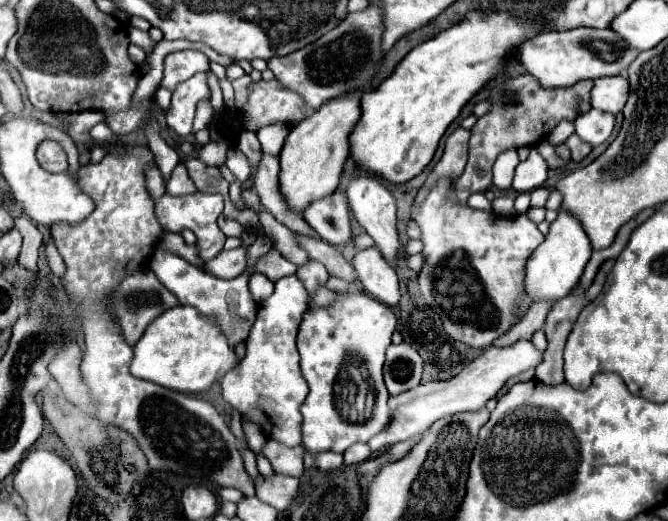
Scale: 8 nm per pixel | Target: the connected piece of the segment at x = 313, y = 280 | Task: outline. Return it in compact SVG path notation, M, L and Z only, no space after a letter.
M308 261L306 265L298 267L298 273L296 273L296 275L298 275L298 279L304 283L304 287L308 289L308 295L310 295L308 307L314 307L312 297L314 297L316 289L318 289L320 285L326 285L326 281L330 279L328 271L326 271L324 265L320 265L318 261Z

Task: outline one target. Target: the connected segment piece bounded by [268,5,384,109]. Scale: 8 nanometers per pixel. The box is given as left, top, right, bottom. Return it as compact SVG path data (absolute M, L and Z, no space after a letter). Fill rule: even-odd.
M370 5L360 13L346 15L344 21L312 45L298 49L284 57L268 59L268 67L274 77L288 89L300 93L310 109L318 109L324 101L348 93L374 79L382 61L382 9Z

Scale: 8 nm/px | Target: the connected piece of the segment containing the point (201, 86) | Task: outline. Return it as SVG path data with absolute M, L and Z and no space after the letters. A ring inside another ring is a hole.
M196 73L192 79L180 83L172 95L172 107L166 113L168 127L172 127L180 137L190 135L196 107L202 99L210 99L210 89L206 83L206 73Z

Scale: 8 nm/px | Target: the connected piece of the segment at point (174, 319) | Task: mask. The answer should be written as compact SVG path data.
M188 305L172 307L148 323L146 331L132 349L134 357L130 361L130 373L134 377L148 379L156 385L182 393L202 393L210 389L212 383L236 365L236 353L228 347L224 333L220 333L208 317Z

